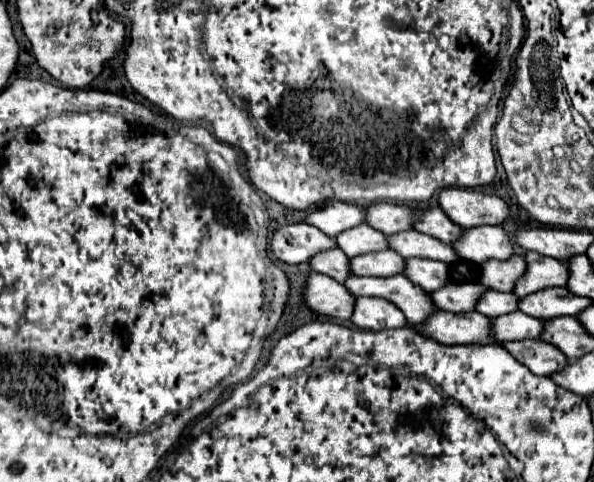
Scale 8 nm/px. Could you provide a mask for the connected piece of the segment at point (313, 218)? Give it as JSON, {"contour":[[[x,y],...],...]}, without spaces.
{"contour":[[[327,201],[323,207],[309,213],[303,221],[321,229],[327,237],[337,237],[341,231],[361,225],[363,215],[365,215],[365,209],[361,205]]]}

